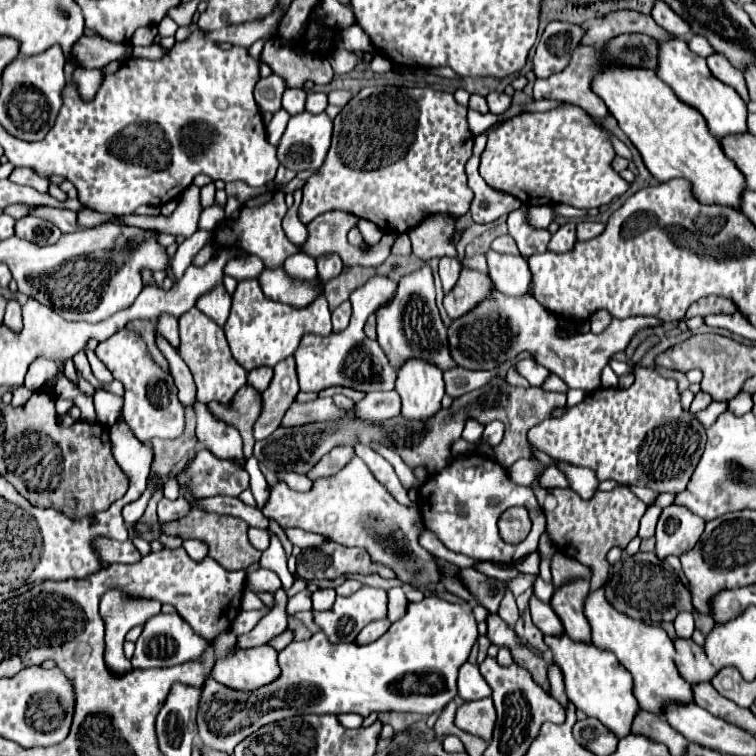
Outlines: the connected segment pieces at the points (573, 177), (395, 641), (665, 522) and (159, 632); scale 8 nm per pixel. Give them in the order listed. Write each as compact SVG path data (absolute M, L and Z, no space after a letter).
M563 104L549 112L521 114L489 132L489 142L481 154L479 174L495 190L507 192L521 200L525 206L539 204L569 204L575 208L601 208L609 204L615 196L627 192L629 184L611 168L611 160L616 153L609 140L609 134L589 116L583 108Z
M425 596L417 604L407 606L407 614L393 622L389 630L371 644L331 644L323 632L313 634L309 640L291 642L283 652L279 652L281 676L269 686L255 692L229 690L217 684L211 676L205 682L205 690L199 702L197 726L203 746L231 754L233 748L251 732L259 730L269 722L277 722L291 716L305 714L341 714L355 712L367 718L371 712L415 712L433 714L443 712L443 708L457 696L457 670L459 664L467 662L469 652L477 640L477 622L471 614L471 604L449 604L437 596Z
M667 506L663 508L659 522L657 522L657 556L667 558L669 554L681 556L683 552L691 550L697 540L701 538L705 528L705 520L695 516L685 506Z
M159 614L159 616L151 616L151 620L147 620L143 624L143 632L139 636L139 640L135 642L135 654L131 658L133 668L163 668L163 666L175 666L175 664L183 664L189 660L197 660L203 650L205 650L207 642L203 638L199 638L193 628L179 616L179 614Z

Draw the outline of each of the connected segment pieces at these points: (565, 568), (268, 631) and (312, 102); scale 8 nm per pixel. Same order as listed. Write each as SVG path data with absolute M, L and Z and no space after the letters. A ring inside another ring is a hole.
M555 554L551 558L551 572L553 572L553 586L559 588L561 584L565 584L567 580L573 578L589 578L589 568L581 566L577 560L571 560L569 556L563 554Z
M285 590L275 592L275 606L267 612L267 616L247 634L237 636L235 648L255 648L261 644L267 644L271 638L281 634L287 628L287 594Z
M311 92L309 96L307 96L307 112L311 112L311 114L319 114L319 112L325 112L325 108L327 108L327 94L323 94L323 92Z

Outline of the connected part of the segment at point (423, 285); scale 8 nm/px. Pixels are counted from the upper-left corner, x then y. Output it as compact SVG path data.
M421 268L401 278L393 302L377 312L377 340L395 368L399 368L409 358L423 358L431 364L437 364L441 370L455 368L455 362L447 348L447 328L443 326L439 310L435 306L431 268Z

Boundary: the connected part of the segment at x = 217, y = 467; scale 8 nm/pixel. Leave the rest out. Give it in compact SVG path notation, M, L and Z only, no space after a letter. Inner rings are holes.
M197 452L197 456L189 462L189 466L177 474L181 488L191 488L195 498L209 498L209 496L239 496L247 488L247 472L235 466L233 462L219 460L211 452Z

